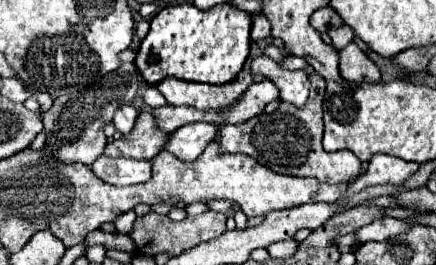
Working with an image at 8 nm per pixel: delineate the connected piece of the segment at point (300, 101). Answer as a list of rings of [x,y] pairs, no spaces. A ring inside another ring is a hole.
[[[259,56],[251,62],[251,72],[269,78],[279,88],[279,98],[293,106],[303,106],[309,96],[309,76],[305,70],[285,70],[269,56]]]

